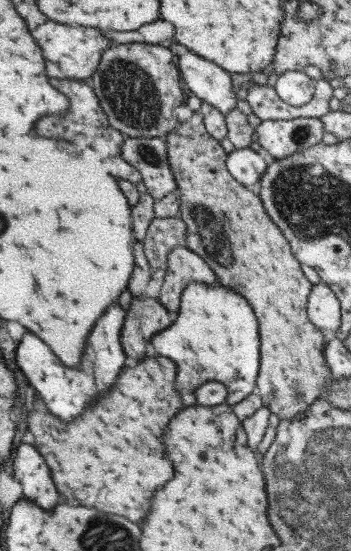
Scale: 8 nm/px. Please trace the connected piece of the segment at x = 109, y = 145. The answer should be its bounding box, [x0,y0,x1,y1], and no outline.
[35,79,142,185]

